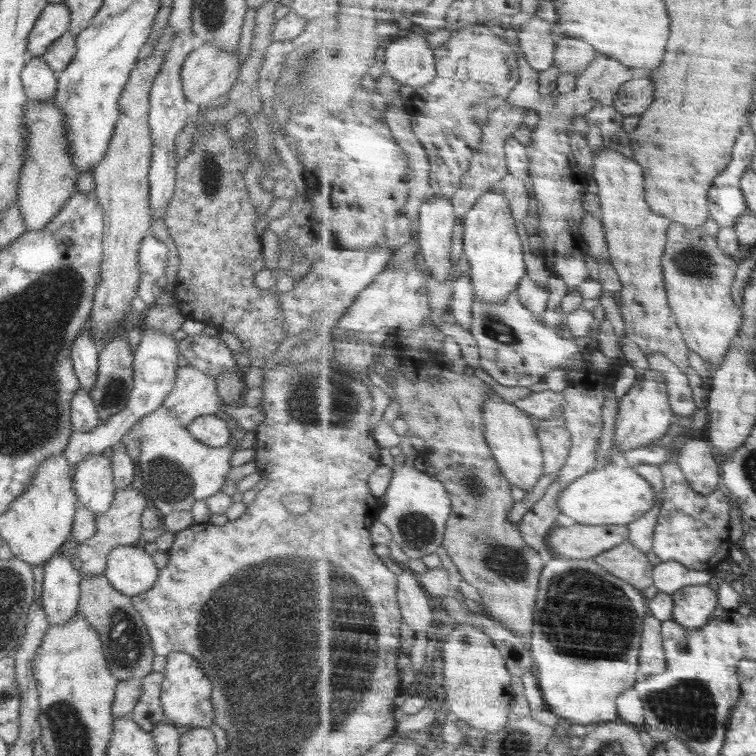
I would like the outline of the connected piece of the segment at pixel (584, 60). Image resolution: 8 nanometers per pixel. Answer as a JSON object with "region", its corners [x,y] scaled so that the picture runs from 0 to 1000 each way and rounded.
{"region":[[[751,48],[737,56],[734,75],[745,97],[758,95],[767,102],[788,79],[788,63],[771,50]]]}

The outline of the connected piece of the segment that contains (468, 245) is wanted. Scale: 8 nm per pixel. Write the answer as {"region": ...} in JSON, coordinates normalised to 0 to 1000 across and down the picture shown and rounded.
{"region":[[[661,250],[644,254],[620,280],[615,292],[614,335],[622,347],[628,399],[661,405],[675,397],[698,365],[694,319],[685,294],[677,283],[677,271]]]}

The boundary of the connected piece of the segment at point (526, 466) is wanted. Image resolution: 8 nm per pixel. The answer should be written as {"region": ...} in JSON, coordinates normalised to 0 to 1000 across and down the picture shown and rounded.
{"region":[[[656,522],[644,529],[640,544],[644,582],[672,638],[697,649],[705,647],[721,628],[721,595],[710,556],[681,533]]]}

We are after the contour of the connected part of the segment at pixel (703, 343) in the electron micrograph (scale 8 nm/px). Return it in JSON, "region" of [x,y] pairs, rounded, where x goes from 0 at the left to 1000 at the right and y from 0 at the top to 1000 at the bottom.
{"region":[[[892,296],[885,317],[878,347],[880,377],[907,454],[915,466],[923,466],[937,480],[955,487],[960,470],[971,460],[971,450],[981,444],[987,426],[984,405],[974,403],[970,389],[979,347],[959,333],[933,298],[911,303],[905,296]]]}

